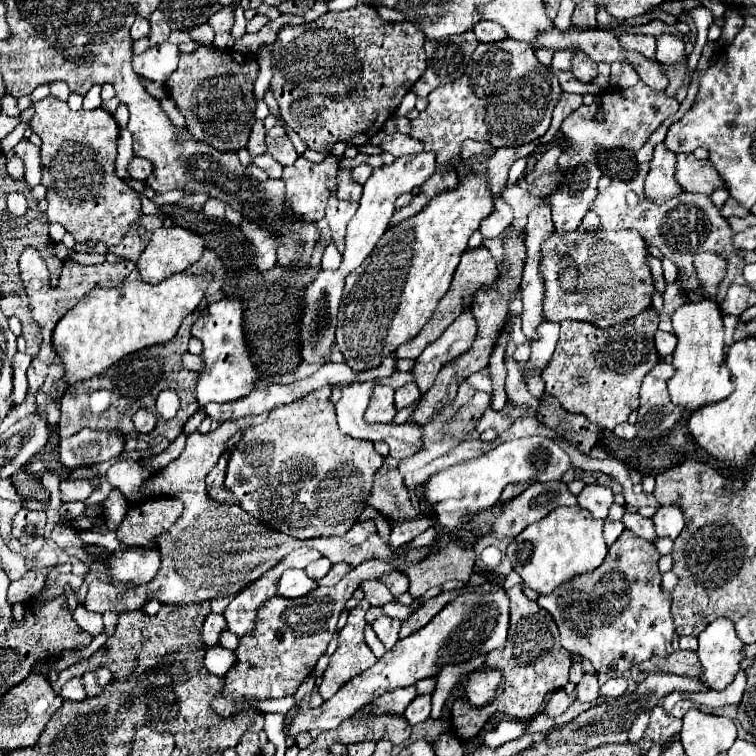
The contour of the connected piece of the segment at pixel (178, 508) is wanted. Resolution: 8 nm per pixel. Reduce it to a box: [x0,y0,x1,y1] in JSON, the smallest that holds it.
[116,497,182,547]

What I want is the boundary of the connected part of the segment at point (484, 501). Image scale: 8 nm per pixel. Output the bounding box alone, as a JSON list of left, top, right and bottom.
[424,435,572,531]

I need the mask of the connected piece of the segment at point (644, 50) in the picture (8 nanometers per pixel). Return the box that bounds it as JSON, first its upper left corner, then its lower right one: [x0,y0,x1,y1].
[620,35,656,59]

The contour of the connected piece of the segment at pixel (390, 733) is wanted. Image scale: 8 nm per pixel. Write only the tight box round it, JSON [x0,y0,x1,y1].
[312,709,412,749]

